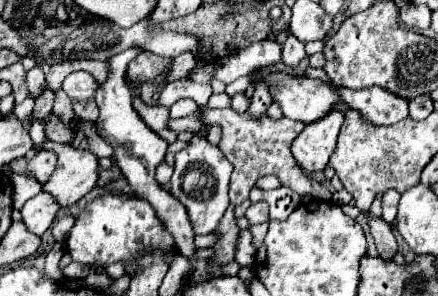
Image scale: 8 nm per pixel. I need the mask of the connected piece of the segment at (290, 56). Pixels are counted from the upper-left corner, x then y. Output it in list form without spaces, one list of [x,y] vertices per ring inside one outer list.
[[[293,34],[287,36],[287,42],[281,48],[281,62],[285,66],[297,66],[305,58],[305,44],[299,42]]]

